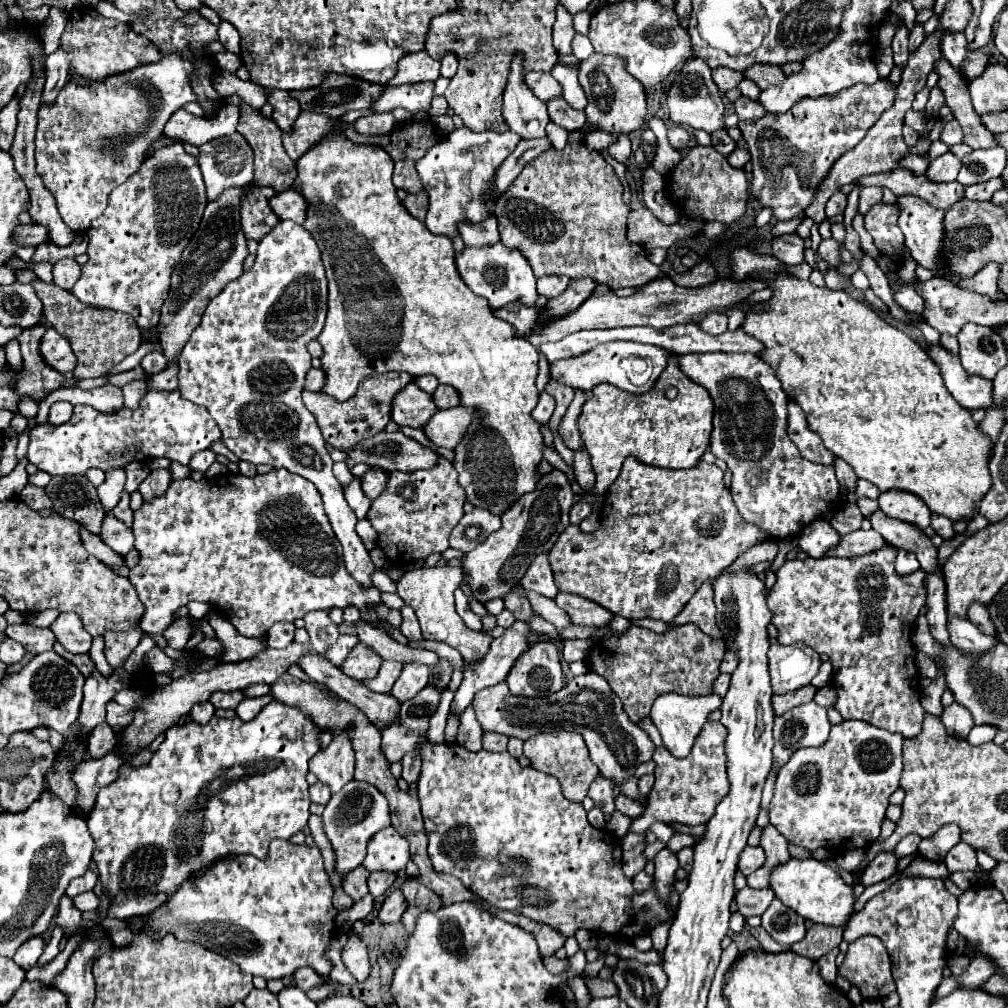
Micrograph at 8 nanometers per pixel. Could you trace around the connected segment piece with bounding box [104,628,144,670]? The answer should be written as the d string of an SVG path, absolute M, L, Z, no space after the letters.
M136 628L136 632L124 632L124 636L116 636L116 634L104 636L104 642L106 642L104 656L112 670L118 670L124 666L126 658L132 654L132 648L138 646L142 634L144 632L140 628Z

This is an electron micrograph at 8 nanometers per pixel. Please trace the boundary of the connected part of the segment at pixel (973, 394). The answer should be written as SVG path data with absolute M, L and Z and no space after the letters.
M930 346L928 348L930 358L938 364L942 378L948 386L948 392L968 410L974 408L988 408L992 400L992 382L984 380L980 376L968 376L958 360L958 356L952 356L942 346Z

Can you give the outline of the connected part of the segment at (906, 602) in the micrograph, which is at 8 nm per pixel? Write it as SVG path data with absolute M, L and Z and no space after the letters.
M882 548L882 552L872 552L868 556L860 558L836 558L836 556L822 556L822 558L806 558L806 560L790 560L780 566L776 572L776 584L772 586L768 594L768 608L772 610L772 624L778 630L778 644L792 644L792 642L804 642L814 648L814 652L824 652L830 656L830 662L834 666L834 678L832 686L838 692L838 702L836 710L842 714L844 720L866 720L876 728L884 728L890 732L900 732L904 738L914 738L922 730L922 720L924 720L924 708L920 706L920 688L918 688L918 668L916 668L916 650L910 640L910 626L914 624L918 612L924 608L924 572L916 570L908 576L900 576L894 570L894 558L896 558L896 548Z

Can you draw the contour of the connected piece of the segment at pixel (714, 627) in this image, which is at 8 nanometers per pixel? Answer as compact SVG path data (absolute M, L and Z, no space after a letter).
M704 582L698 588L698 592L688 600L684 610L676 616L676 620L672 624L682 626L682 624L688 624L688 622L696 624L698 628L702 628L704 634L708 634L712 638L722 638L722 632L720 632L718 622L716 622L714 584L712 582Z

